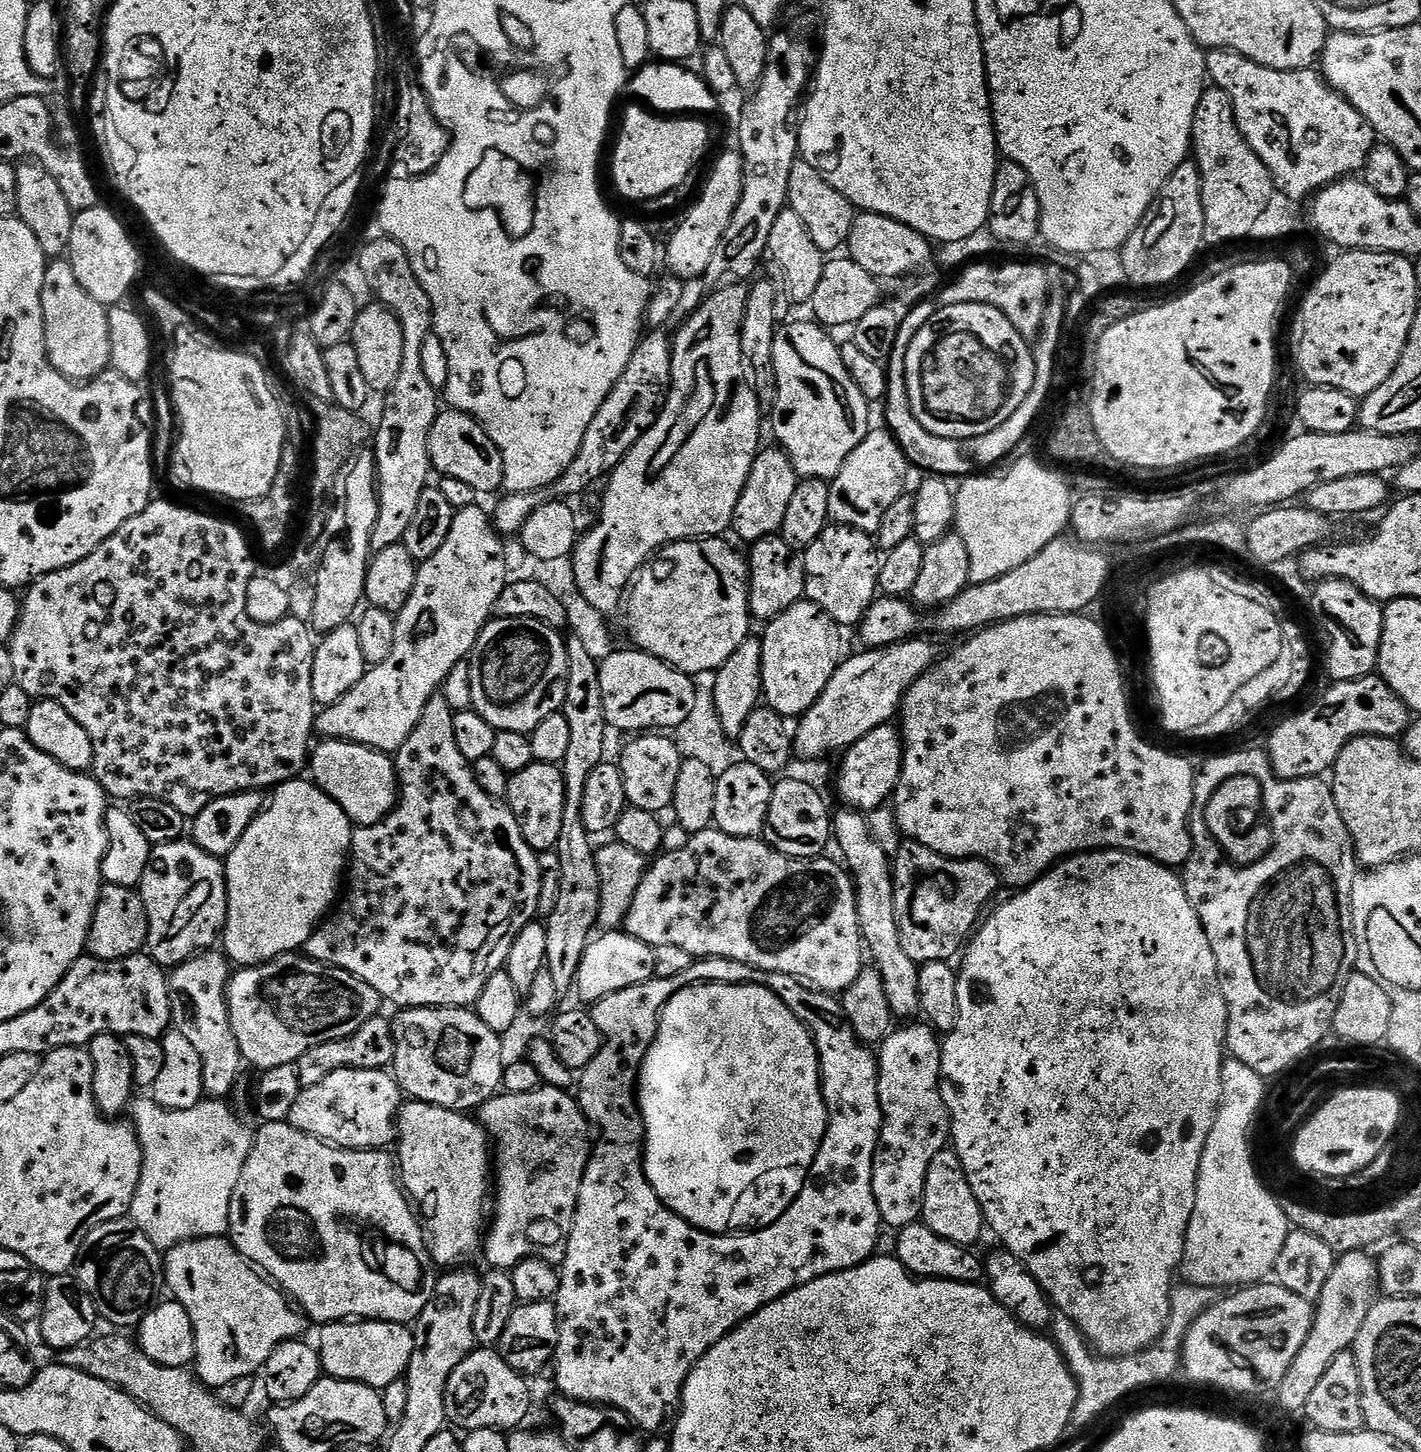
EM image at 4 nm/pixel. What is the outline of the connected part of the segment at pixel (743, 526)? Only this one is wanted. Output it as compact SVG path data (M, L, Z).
M779 446L771 447L761 447L754 458L750 478L746 478L738 506L734 506L731 531L736 532L740 540L755 542L767 536L775 536L779 533L782 522L786 522L786 509L790 506L790 498L794 498L798 477L788 453Z

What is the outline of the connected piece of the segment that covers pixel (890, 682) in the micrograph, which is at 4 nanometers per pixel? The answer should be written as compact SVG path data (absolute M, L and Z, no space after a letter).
M913 638L903 640L897 644L891 644L885 648L870 648L860 650L857 656L841 659L840 665L834 670L830 682L826 682L826 690L814 702L809 712L799 717L797 728L794 728L794 752L797 757L804 760L820 760L831 752L839 753L846 750L854 742L866 738L870 730L889 723L899 713L900 705L904 702L904 696L918 682L923 672L928 671L938 659L936 648L928 640Z

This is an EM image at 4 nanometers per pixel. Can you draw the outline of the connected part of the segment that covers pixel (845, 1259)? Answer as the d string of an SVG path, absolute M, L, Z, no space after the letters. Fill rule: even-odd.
M697 959L689 964L692 965L685 972L678 973L677 976L662 977L663 975L661 975L659 978L647 980L645 984L630 986L626 990L618 990L618 994L610 994L591 1005L590 1014L598 1026L600 1035L604 1037L604 1045L598 1050L594 1062L590 1062L590 1066L586 1066L579 1073L578 1088L580 1084L580 1092L578 1091L578 1099L584 1117L594 1129L596 1137L592 1157L586 1166L586 1174L582 1178L582 1190L578 1194L578 1206L568 1239L568 1256L559 1269L560 1289L554 1301L558 1314L558 1346L554 1357L554 1369L556 1368L556 1384L560 1387L559 1395L569 1400L580 1400L583 1404L598 1404L606 1408L622 1410L632 1419L632 1423L636 1425L637 1429L643 1430L645 1433L647 1433L646 1431L652 1432L648 1434L663 1433L660 1431L664 1427L667 1429L675 1421L680 1411L680 1399L684 1393L686 1378L694 1370L697 1362L715 1344L722 1342L722 1338L726 1338L726 1334L730 1334L747 1316L753 1316L759 1308L764 1308L770 1302L782 1298L790 1290L794 1290L806 1282L814 1282L814 1278L822 1278L826 1274L841 1272L871 1260L882 1231L880 1211L878 1210L878 1202L874 1202L874 1186L872 1185L874 1154L876 1147L880 1145L880 1131L884 1125L884 1115L878 1098L880 1066L877 1053L869 1045L858 1039L856 1031L852 1028L852 1023L844 1017L841 1001L835 995L821 992L796 980L790 974L767 972L761 968L752 968L742 962ZM697 977L736 980L740 984L761 984L764 988L769 988L774 994L778 994L778 998L782 998L782 1002L786 1002L786 1006L790 1006L793 1014L808 1027L816 1041L816 1051L820 1053L820 1074L824 1101L828 1107L828 1129L823 1142L820 1143L816 1160L808 1170L808 1180L802 1186L798 1198L788 1207L786 1214L782 1214L782 1218L778 1218L769 1228L758 1228L751 1232L727 1236L715 1236L712 1232L704 1232L700 1228L695 1228L690 1222L683 1220L678 1214L671 1212L660 1201L658 1194L650 1186L650 1182L644 1173L644 1120L640 1116L640 1105L638 1103L640 1068L644 1065L644 1059L650 1050L650 1046L656 1041L656 1031L660 1028L660 1012L666 1006L666 1002L670 1002L670 998L674 998L674 994L677 994L682 987L690 986L690 981L697 980Z

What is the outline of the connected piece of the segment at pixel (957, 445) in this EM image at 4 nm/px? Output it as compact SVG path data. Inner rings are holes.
M894 350L894 354L890 354L890 358L886 361L886 367L888 381L886 382L886 394L882 401L884 420L888 423L885 425L887 431L891 432L892 437L898 442L898 446L909 463L915 469L916 467L922 468L924 472L942 475L946 478L970 476L973 473L974 464L962 449L961 441L930 434L930 430L926 430L926 426L922 426L922 422L914 418L914 410L910 406L910 394L906 386L906 354L899 354L897 350Z

